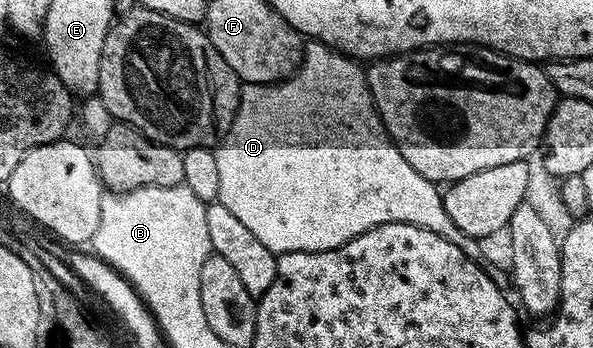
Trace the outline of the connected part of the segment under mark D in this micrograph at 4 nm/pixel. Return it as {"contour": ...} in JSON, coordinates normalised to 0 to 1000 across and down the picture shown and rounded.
{"contour":[[[521,115],[513,129],[508,155],[508,193],[486,230],[477,230],[470,241],[413,241],[406,256],[406,290],[400,307],[396,339],[390,351],[390,374],[363,425],[369,466],[366,575],[376,592],[383,592],[383,603],[390,603],[390,615],[396,615],[396,626],[403,626],[403,638],[410,638],[410,649],[417,649],[417,661],[423,661],[423,672],[430,672],[430,684],[437,684],[437,695],[444,695],[444,707],[450,707],[450,718],[469,730],[565,718],[572,707],[592,695],[592,684],[605,684],[605,672],[619,672],[619,661],[632,661],[632,649],[646,649],[653,638],[680,638],[728,661],[734,672],[754,684],[754,695],[767,695],[767,707],[774,707],[774,718],[781,718],[781,730],[788,730],[793,747],[809,750],[813,704],[801,681],[781,672],[781,661],[774,661],[774,649],[767,649],[767,638],[761,638],[761,624],[754,618],[750,601],[745,543],[730,520],[713,511],[713,500],[707,500],[707,489],[695,483],[686,468],[686,454],[680,454],[680,443],[673,443],[666,408],[656,394],[639,339],[616,213],[617,198],[597,164],[568,149],[562,138],[551,135],[550,126],[538,124],[536,115]]]}

